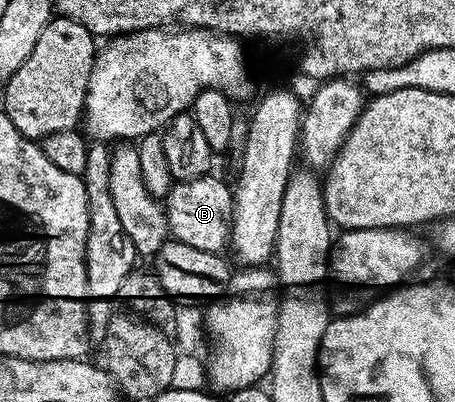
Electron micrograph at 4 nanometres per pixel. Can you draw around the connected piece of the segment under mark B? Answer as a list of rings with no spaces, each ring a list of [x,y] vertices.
[[[216,175],[178,181],[163,198],[164,213],[168,217],[168,232],[186,247],[198,247],[198,251],[223,254],[229,248],[232,236],[233,190]]]

